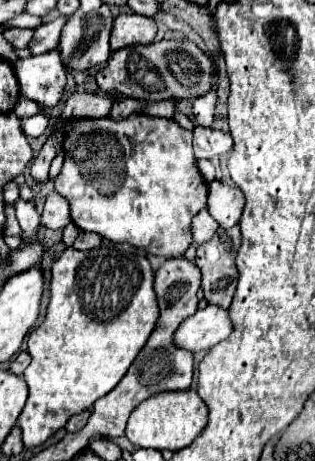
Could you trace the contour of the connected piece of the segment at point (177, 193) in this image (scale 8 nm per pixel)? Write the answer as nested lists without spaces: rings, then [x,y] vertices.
[[[131,114],[125,120],[75,120],[69,130],[63,130],[65,162],[55,178],[55,190],[69,200],[71,220],[83,232],[95,232],[111,242],[129,242],[153,256],[181,258],[191,240],[191,220],[207,206],[207,182],[197,170],[197,160],[191,148],[193,132],[179,128],[169,118],[149,118]]]

